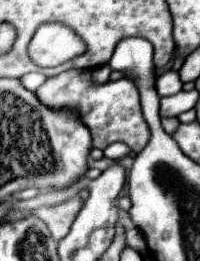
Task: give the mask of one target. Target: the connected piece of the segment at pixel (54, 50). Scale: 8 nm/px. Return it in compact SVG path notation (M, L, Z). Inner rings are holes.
M46 23L38 27L28 47L29 56L38 67L56 67L84 53L84 43L62 23ZM54 37L56 39L50 39Z

